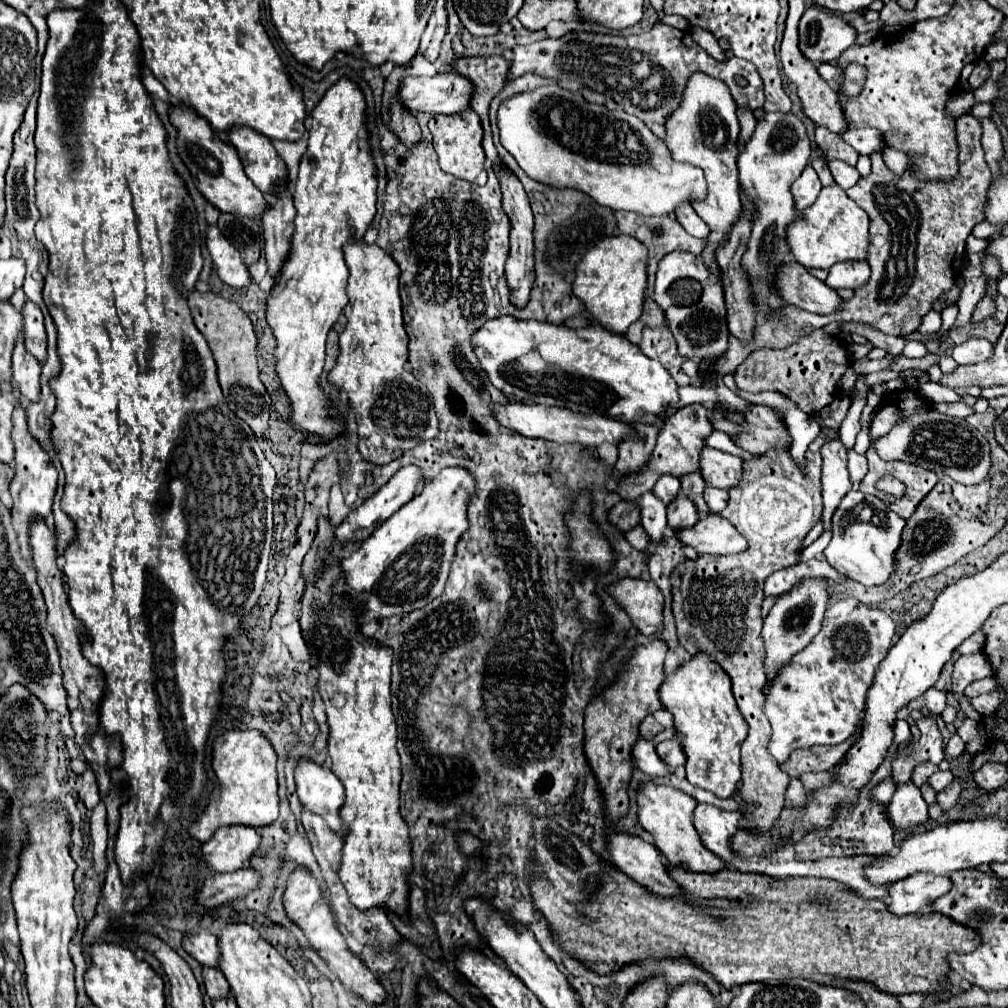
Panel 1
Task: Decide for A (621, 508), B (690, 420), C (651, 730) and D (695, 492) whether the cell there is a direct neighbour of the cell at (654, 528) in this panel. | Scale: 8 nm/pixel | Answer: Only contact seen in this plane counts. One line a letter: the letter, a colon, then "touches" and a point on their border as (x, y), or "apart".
A: touches (639, 511)
B: touches (643, 494)
C: apart
D: apart

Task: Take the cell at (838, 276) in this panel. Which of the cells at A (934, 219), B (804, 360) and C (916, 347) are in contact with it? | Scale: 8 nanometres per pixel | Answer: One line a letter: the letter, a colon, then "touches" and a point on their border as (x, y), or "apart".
A: touches (868, 277)
B: apart
C: apart

